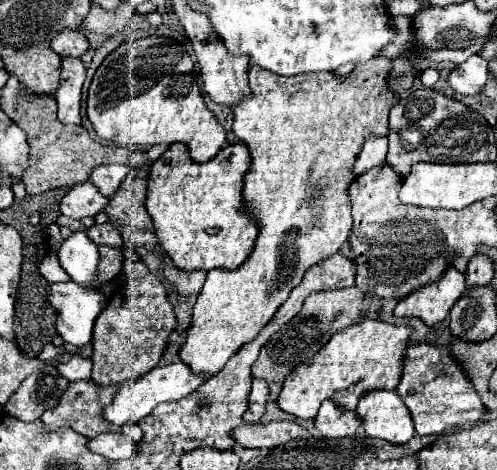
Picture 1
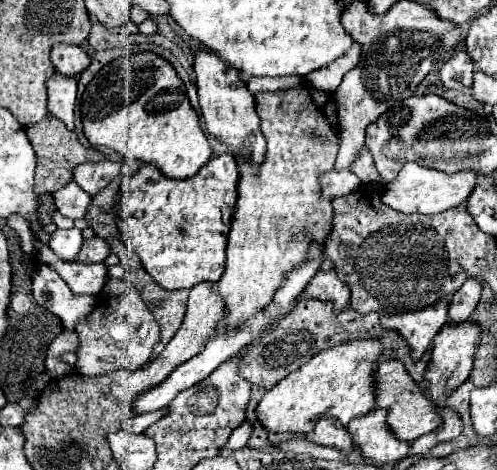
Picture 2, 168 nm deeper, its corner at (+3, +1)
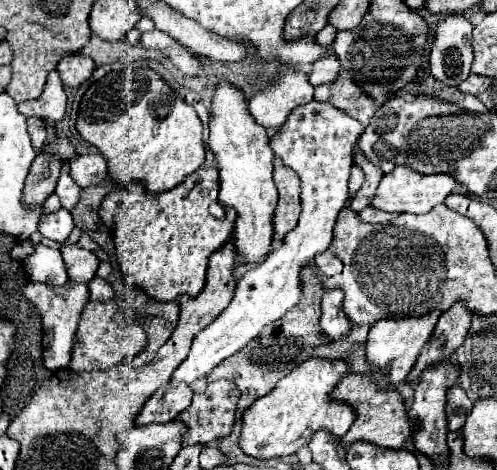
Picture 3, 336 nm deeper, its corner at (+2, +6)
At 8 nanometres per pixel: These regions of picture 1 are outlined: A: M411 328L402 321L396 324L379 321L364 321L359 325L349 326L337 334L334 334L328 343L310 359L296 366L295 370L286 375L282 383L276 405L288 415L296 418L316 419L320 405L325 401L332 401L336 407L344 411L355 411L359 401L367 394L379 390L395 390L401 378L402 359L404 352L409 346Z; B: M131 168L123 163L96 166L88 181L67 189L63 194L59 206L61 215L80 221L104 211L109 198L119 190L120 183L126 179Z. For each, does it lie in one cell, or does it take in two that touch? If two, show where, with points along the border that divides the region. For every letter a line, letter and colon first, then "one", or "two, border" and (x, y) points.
A: one
B: two, border (88, 181), (98, 190), (108, 199)

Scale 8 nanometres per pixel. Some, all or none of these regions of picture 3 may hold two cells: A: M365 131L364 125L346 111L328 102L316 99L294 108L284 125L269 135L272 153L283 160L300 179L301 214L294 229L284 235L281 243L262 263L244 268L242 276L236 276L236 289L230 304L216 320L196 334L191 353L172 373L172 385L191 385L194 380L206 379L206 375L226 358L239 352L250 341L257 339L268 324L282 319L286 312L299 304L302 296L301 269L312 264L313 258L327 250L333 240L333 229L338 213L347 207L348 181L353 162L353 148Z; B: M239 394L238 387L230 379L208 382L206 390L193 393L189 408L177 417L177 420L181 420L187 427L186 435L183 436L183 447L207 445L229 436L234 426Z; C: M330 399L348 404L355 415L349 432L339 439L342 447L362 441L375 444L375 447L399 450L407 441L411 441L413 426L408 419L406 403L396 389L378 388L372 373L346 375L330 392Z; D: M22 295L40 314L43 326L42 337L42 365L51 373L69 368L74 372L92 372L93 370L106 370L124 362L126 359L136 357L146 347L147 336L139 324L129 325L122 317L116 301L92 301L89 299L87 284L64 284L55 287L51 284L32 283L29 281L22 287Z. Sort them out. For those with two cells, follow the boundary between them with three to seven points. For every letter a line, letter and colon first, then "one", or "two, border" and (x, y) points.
A: one
B: one
C: one
D: two, border (89, 299), (79, 315), (74, 345), (71, 349), (68, 363), (69, 367)

